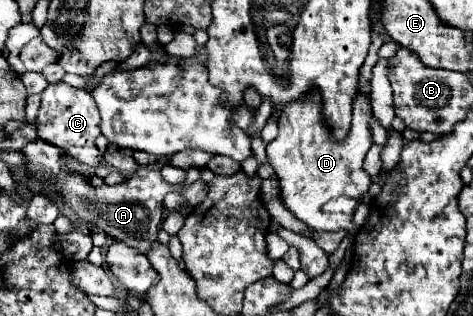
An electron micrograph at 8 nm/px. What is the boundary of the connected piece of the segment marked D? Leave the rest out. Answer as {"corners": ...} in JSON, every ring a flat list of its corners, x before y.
{"corners":[[318,92,286,106,286,114,278,122,278,138,266,146,268,160,280,180,280,196,286,210,312,230,354,230,354,210,368,192,372,178,362,170,366,152,372,146,370,136,372,108,364,94,356,94,352,128,346,142,332,142,330,128,322,124,322,104]]}

